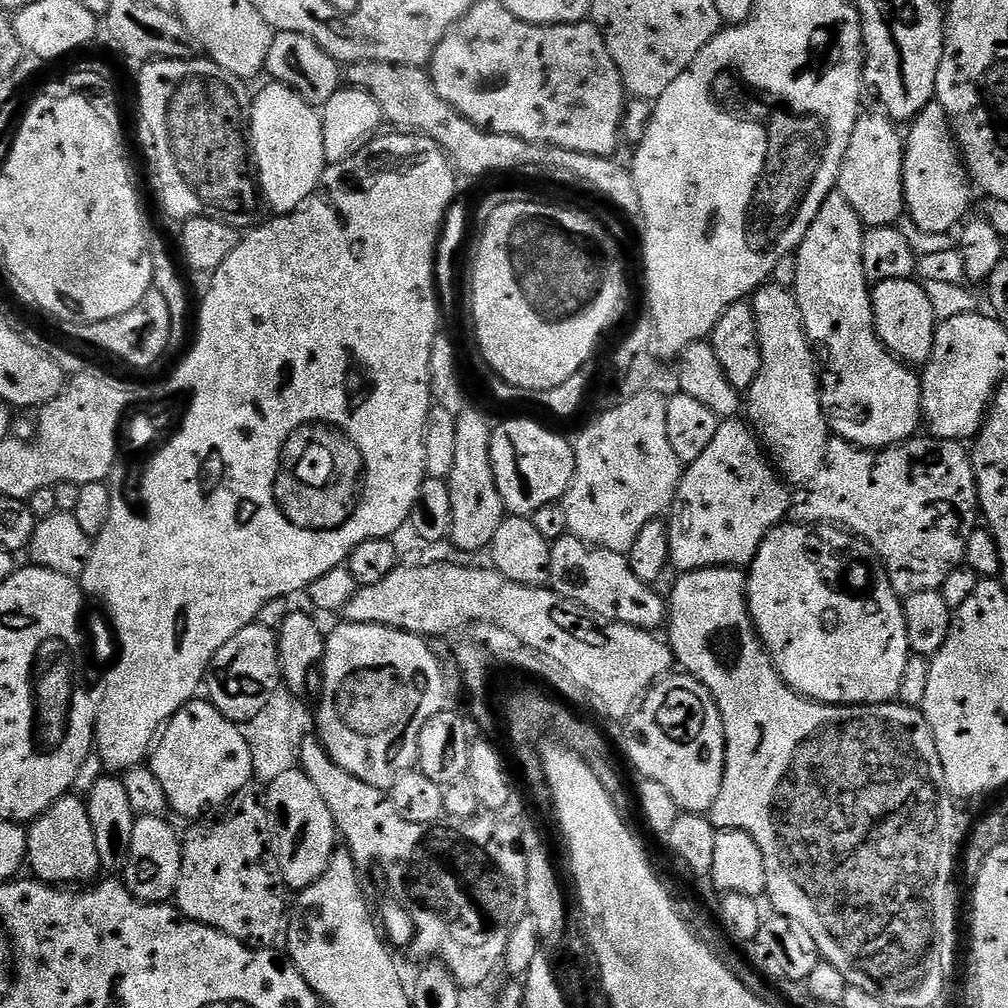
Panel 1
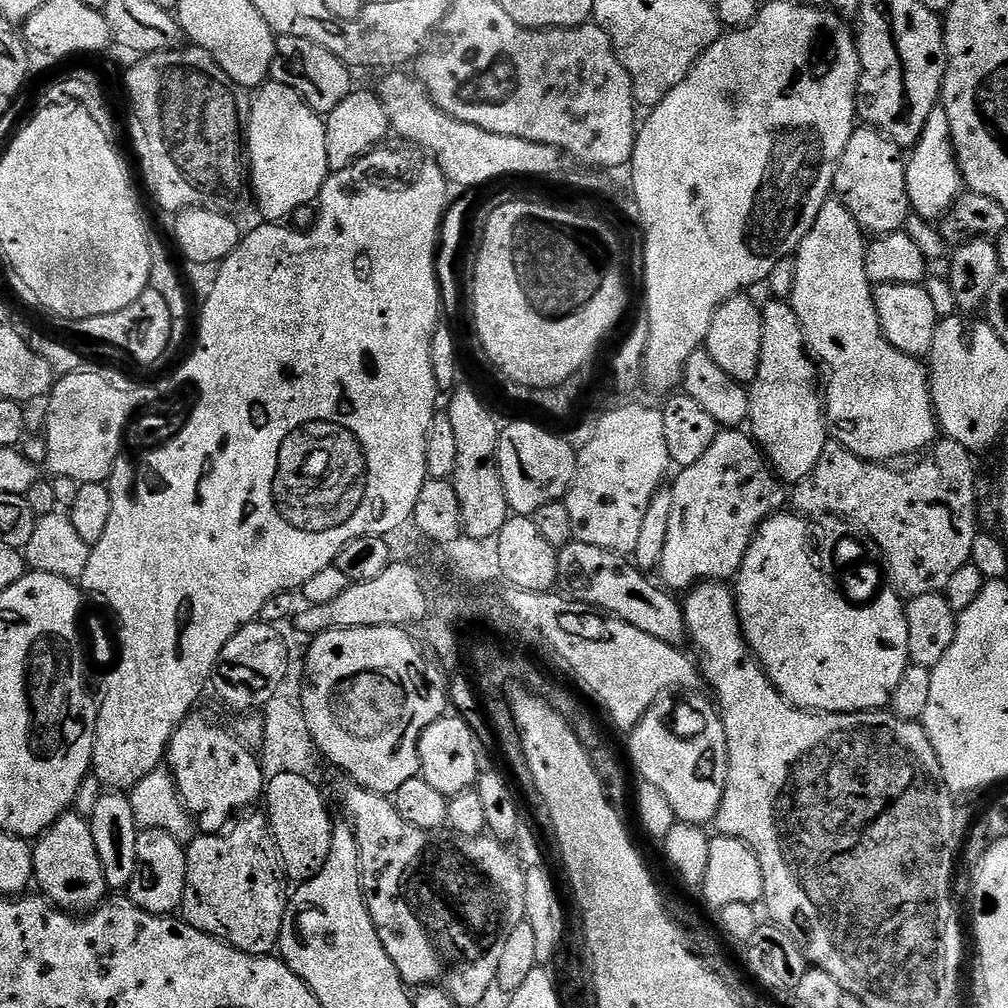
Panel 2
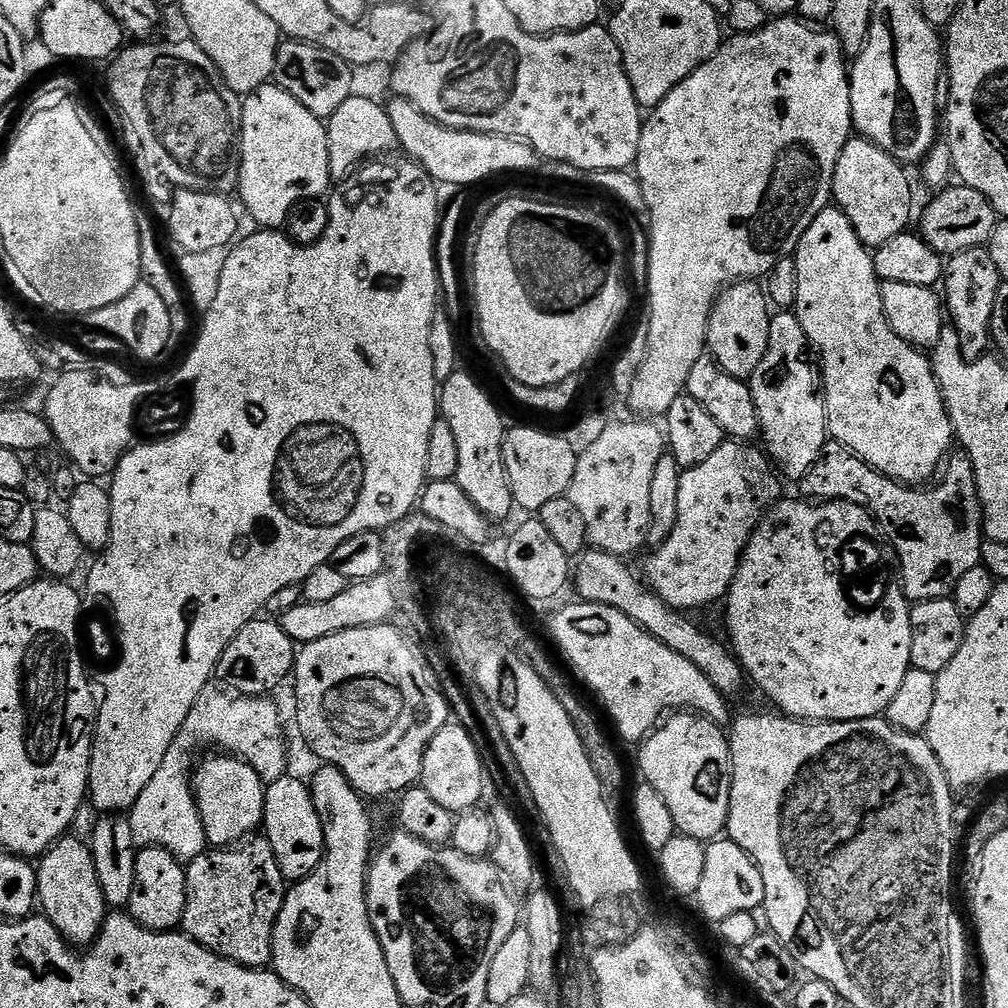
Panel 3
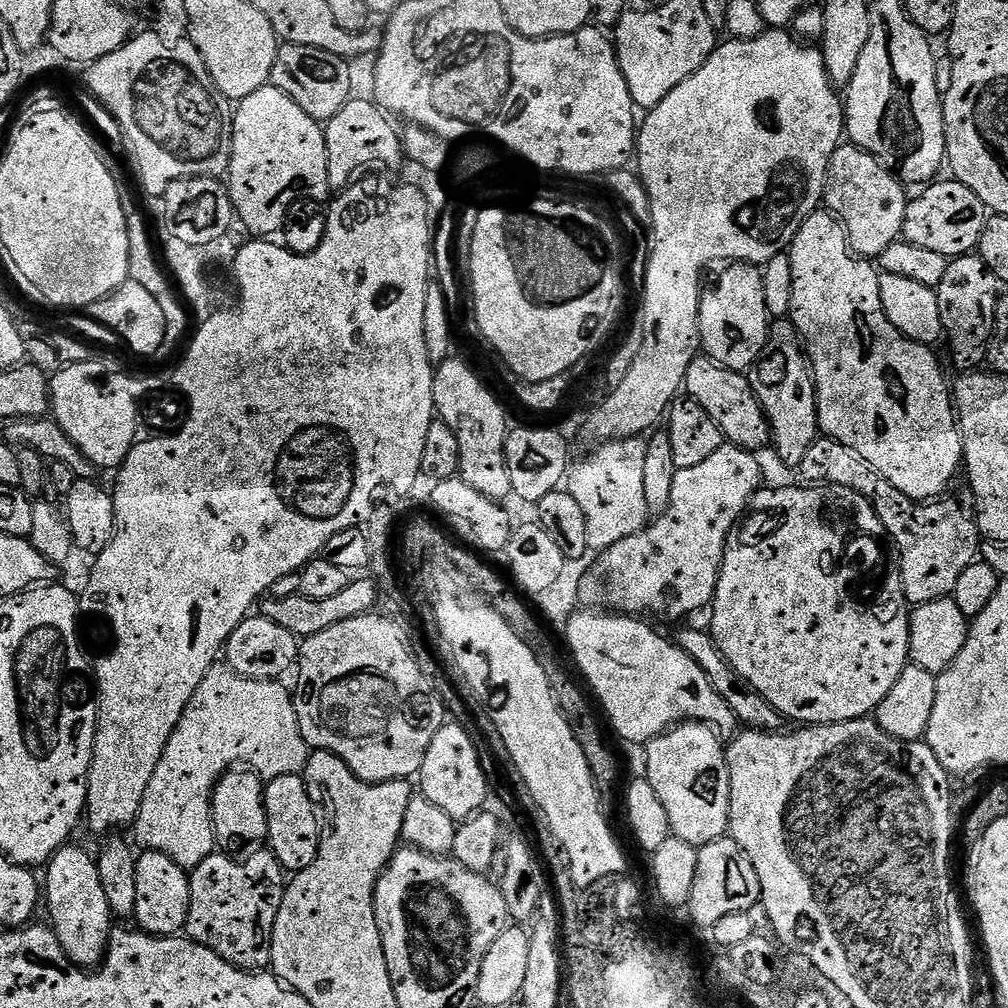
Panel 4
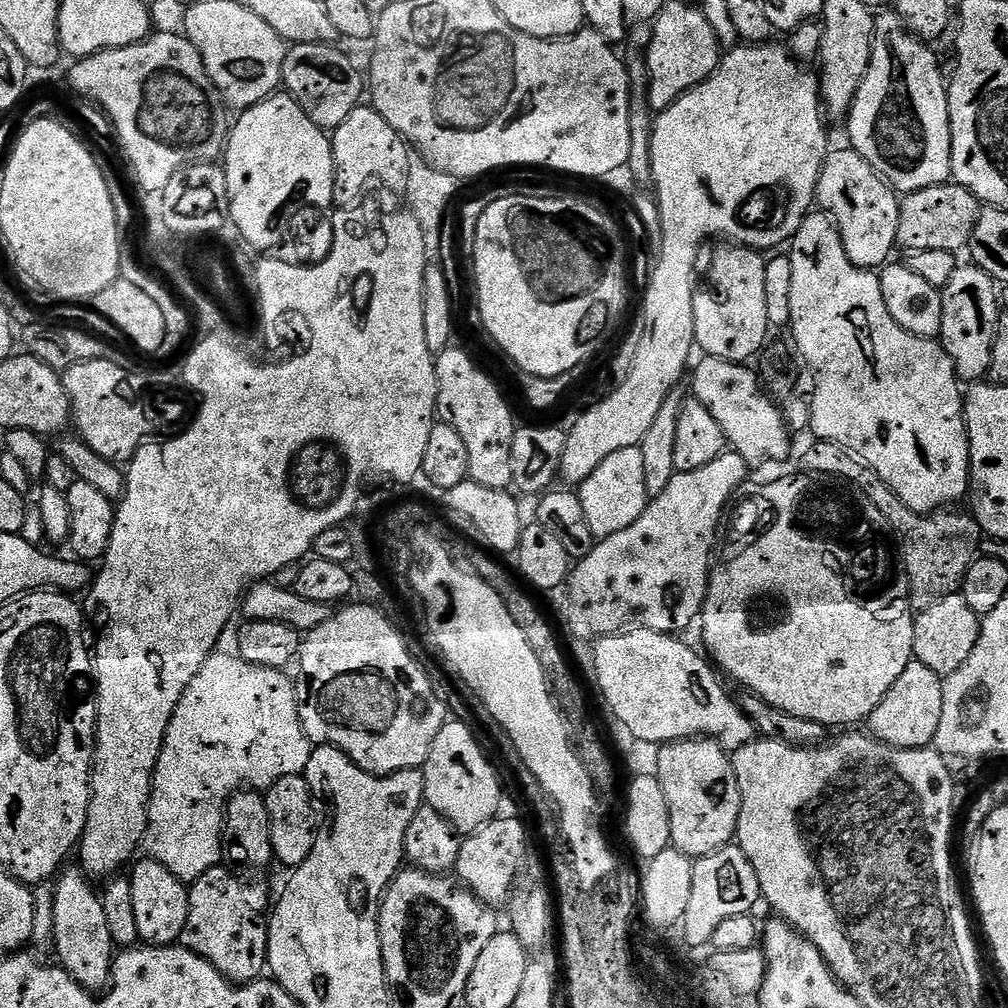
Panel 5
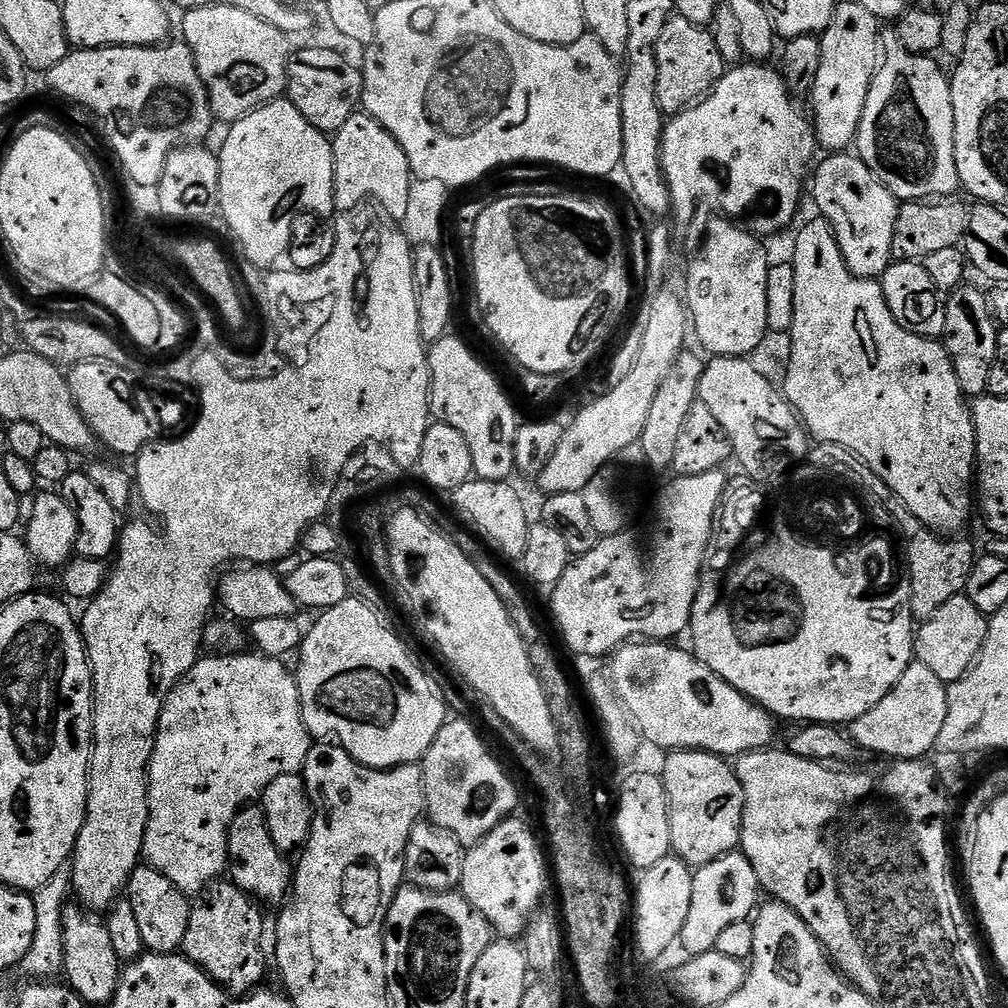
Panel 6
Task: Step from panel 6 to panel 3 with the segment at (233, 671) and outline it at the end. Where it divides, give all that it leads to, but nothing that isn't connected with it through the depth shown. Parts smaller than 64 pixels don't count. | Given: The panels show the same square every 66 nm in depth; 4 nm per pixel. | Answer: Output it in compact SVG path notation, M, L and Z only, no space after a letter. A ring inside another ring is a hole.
M220 686L205 688L198 702L194 702L190 714L186 714L186 722L182 722L182 730L178 730L174 742L170 742L170 750L166 750L166 758L162 758L162 766L158 766L154 778L150 778L146 790L138 794L134 806L127 813L130 834L134 834L137 849L164 848L170 854L174 854L177 860L187 862L200 856L209 847L206 830L202 826L202 818L196 805L196 794L192 791L194 761L197 759L196 751L199 748L204 748L207 744L221 744L224 747L221 749L225 753L238 756L250 766L254 766L254 770L258 770L258 774L262 777L275 778L285 775L288 770L289 741L284 738L284 724L280 721L279 710L281 711L277 701L268 696L233 694Z

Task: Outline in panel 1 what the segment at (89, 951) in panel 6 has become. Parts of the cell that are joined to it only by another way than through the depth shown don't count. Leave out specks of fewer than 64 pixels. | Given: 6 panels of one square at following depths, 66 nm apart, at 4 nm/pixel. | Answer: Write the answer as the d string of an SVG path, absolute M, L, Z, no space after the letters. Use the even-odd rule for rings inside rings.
M76 794L62 797L52 809L31 821L27 833L26 864L29 869L32 867L31 875L35 879L53 886L84 886L101 875L98 842L94 842L94 826L90 822L88 806Z

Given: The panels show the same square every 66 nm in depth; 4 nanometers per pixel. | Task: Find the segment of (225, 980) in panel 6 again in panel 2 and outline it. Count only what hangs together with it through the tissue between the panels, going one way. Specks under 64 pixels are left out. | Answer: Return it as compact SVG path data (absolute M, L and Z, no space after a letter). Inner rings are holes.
M267 815L247 816L219 834L197 835L187 845L186 894L179 911L184 923L194 930L202 930L239 952L271 956L280 943L289 893L284 892L286 877Z

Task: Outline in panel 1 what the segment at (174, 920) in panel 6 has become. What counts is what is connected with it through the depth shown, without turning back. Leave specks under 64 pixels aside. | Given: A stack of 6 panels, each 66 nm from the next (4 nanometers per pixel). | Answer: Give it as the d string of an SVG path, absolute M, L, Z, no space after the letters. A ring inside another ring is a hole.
M141 815L134 826L134 834L130 838L130 858L128 867L122 873L123 883L127 884L128 891L135 900L143 904L167 904L176 895L178 878L182 874L182 862L184 861L184 845L182 836L176 833L174 825L164 816Z

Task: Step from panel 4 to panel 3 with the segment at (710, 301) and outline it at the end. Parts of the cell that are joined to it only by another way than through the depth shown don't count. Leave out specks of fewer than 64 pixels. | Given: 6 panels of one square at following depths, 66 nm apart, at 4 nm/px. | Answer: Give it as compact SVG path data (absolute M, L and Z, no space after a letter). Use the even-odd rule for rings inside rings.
M741 280L734 284L729 284L719 296L716 303L712 306L712 313L708 319L708 343L707 351L713 360L720 366L720 370L732 376L735 380L747 381L758 370L758 362L766 355L766 346L770 342L770 322L773 313L768 312L770 301L763 287L759 288L759 283L750 280Z

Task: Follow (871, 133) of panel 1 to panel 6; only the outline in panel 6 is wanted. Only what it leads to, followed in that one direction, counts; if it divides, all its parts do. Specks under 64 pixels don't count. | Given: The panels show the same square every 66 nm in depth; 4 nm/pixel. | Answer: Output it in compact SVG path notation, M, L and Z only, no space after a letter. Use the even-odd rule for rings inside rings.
M848 154L825 155L825 160L815 165L810 196L812 192L820 207L819 215L832 227L848 269L863 280L875 280L883 277L889 264L893 263L894 222L898 222L900 204L896 195L872 173L859 155L844 155Z

